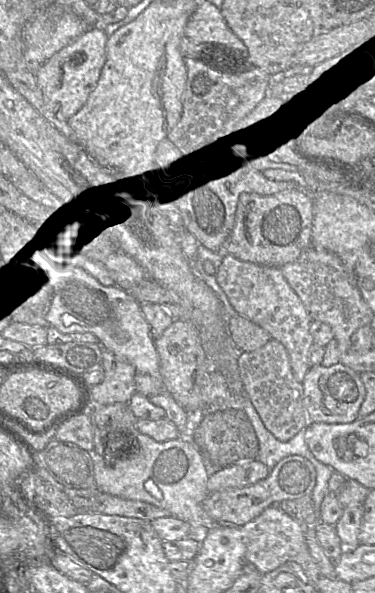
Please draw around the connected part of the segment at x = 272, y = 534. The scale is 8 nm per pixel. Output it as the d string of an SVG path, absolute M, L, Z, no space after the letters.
M277 506L266 508L258 517L240 527L246 544L246 563L252 564L261 574L267 574L284 565L304 550L308 550L305 539L306 529Z

